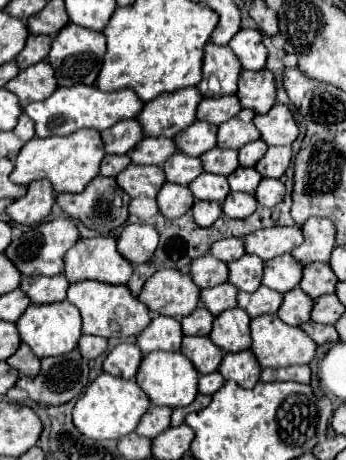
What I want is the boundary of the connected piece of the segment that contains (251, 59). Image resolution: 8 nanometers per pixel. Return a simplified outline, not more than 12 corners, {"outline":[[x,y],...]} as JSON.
{"outline":[[239,30],[229,48],[243,70],[267,60],[259,30]]}

